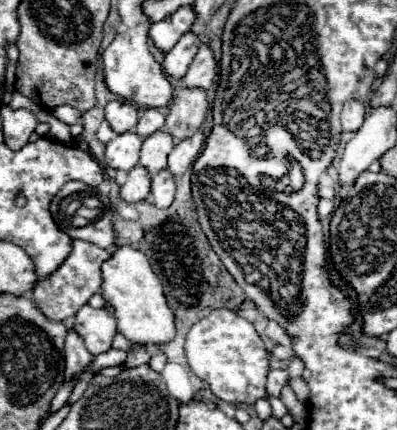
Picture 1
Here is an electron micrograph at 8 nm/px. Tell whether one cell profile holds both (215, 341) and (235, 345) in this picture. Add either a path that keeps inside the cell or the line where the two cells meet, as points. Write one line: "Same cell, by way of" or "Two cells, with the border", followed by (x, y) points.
Same cell, by way of (224, 342)

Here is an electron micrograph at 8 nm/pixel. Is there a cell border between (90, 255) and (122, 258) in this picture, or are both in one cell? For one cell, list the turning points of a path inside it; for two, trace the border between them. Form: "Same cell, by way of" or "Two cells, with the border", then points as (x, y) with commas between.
Two cells, with the border (100, 291), (103, 282), (102, 266), (104, 265), (104, 262), (106, 262), (106, 260), (110, 258), (112, 250)

